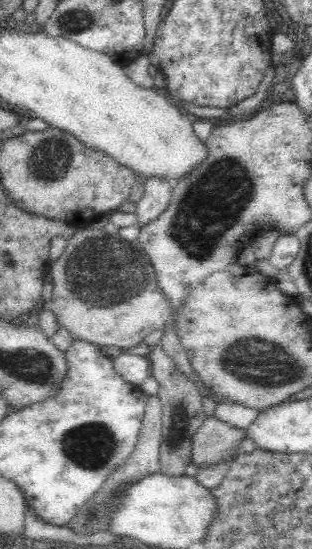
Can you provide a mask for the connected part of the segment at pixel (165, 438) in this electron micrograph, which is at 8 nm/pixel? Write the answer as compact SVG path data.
M158 343L153 346L147 358L151 361L152 369L150 375L158 383L158 393L160 402L162 403L162 425L161 425L161 444L159 451L159 462L161 469L159 471L171 476L183 476L185 465L191 462L191 441L192 435L196 429L200 428L206 414L201 406L201 392L199 388L187 378L183 376L183 372L179 372L175 360L163 350Z

